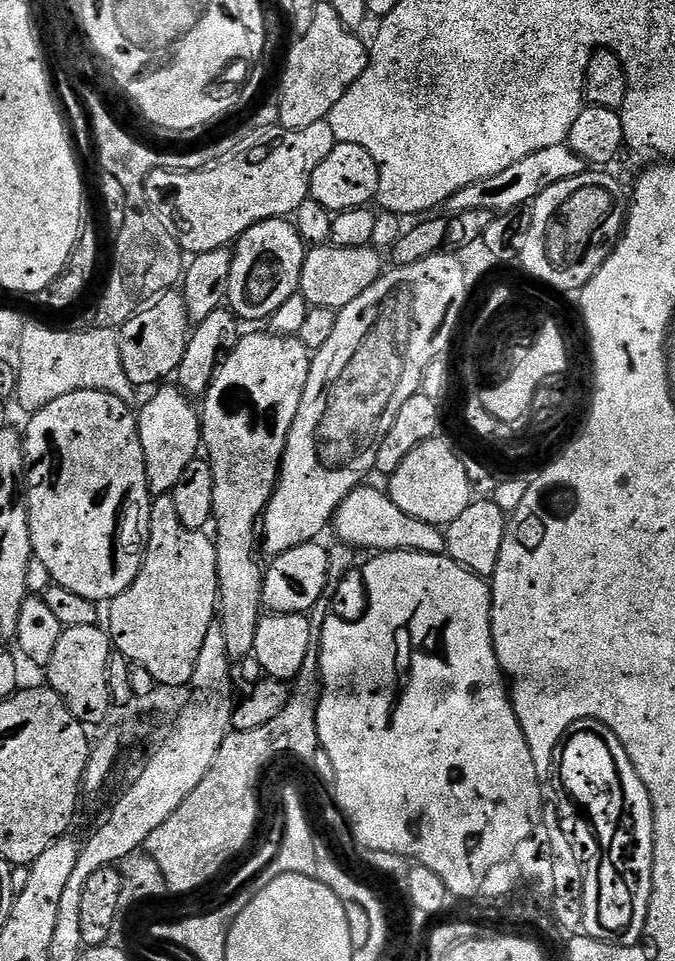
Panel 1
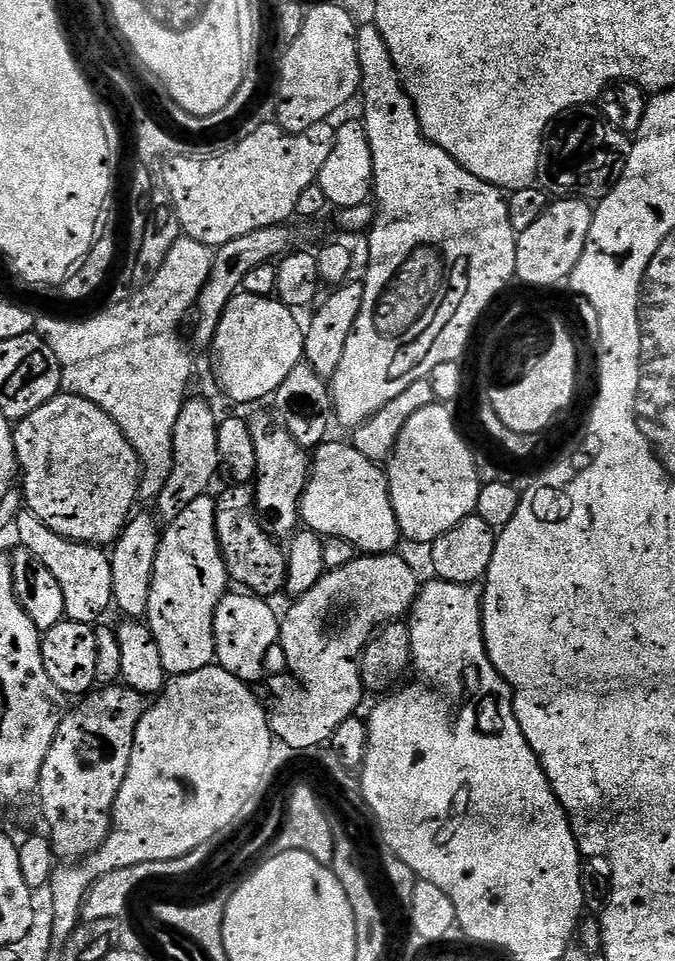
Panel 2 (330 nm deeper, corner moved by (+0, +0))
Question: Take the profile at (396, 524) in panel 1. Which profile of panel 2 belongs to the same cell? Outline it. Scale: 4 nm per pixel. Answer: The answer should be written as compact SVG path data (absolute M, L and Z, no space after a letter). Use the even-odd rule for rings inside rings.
M325 442L310 456L308 485L300 499L300 518L305 529L317 536L346 538L359 553L389 555L402 537L389 498L387 473L381 465L371 463L351 443Z

